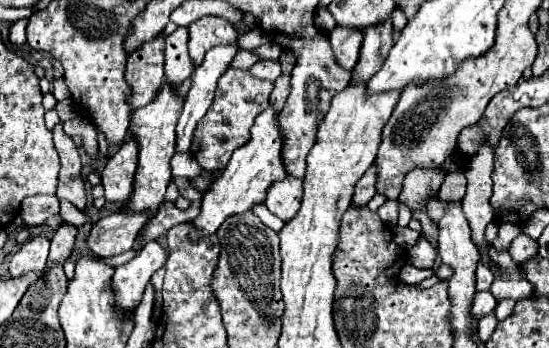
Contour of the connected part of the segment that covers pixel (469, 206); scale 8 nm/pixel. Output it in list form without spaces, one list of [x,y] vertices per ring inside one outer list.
[[[482,140],[482,144],[480,144],[476,156],[470,156],[468,162],[466,162],[464,176],[466,176],[466,180],[468,180],[468,186],[466,186],[466,196],[462,198],[460,204],[462,204],[462,210],[464,210],[466,218],[468,218],[468,222],[470,222],[472,242],[476,244],[476,248],[478,248],[478,252],[480,252],[482,264],[486,264],[486,266],[492,270],[492,274],[494,274],[496,278],[500,278],[500,276],[502,276],[502,268],[488,256],[490,244],[488,244],[488,240],[484,238],[486,226],[494,220],[494,212],[492,212],[492,206],[490,206],[490,196],[492,196],[492,172],[494,172],[494,152],[492,152],[492,146],[488,144],[488,140]]]

